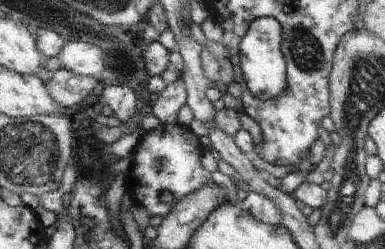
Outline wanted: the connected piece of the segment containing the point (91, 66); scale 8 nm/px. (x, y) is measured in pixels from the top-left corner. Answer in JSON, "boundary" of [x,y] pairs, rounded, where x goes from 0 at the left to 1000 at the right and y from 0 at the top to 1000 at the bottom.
{"boundary":[[[177,165],[161,209],[145,225],[161,277],[182,281],[203,305],[231,305],[260,317],[262,289],[275,273],[270,201],[221,169]]]}

